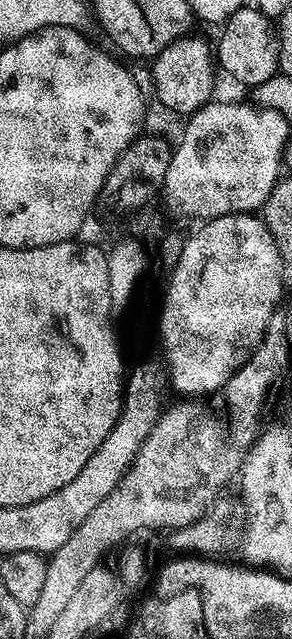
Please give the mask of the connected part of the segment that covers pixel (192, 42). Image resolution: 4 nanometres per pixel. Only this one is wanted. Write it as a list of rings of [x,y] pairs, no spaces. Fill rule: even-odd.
[[[185,37],[172,43],[162,53],[151,60],[152,87],[156,90],[156,99],[168,111],[187,117],[199,107],[205,107],[213,98],[212,90],[216,87],[218,67],[214,62],[214,51],[200,39]]]

